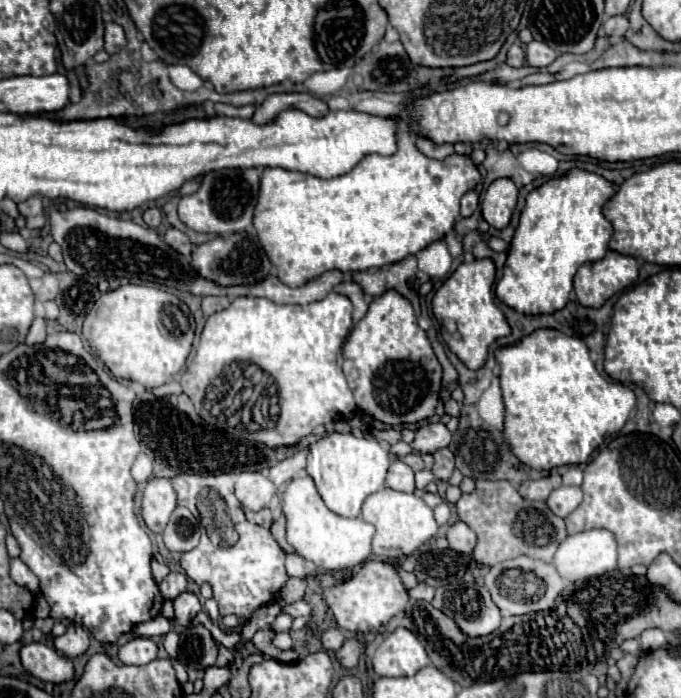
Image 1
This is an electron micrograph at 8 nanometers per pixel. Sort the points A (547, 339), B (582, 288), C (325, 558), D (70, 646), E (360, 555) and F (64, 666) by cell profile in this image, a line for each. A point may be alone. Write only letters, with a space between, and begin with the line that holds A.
A
B
C E
D
F

